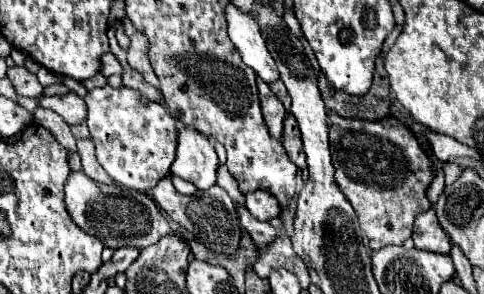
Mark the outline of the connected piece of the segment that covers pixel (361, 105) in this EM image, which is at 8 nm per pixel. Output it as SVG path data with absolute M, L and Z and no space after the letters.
M380 60L376 64L372 90L364 96L350 96L346 92L338 92L334 86L328 84L324 72L318 74L318 82L327 111L338 112L346 118L364 118L364 120L378 120L390 114L388 108L390 84Z

